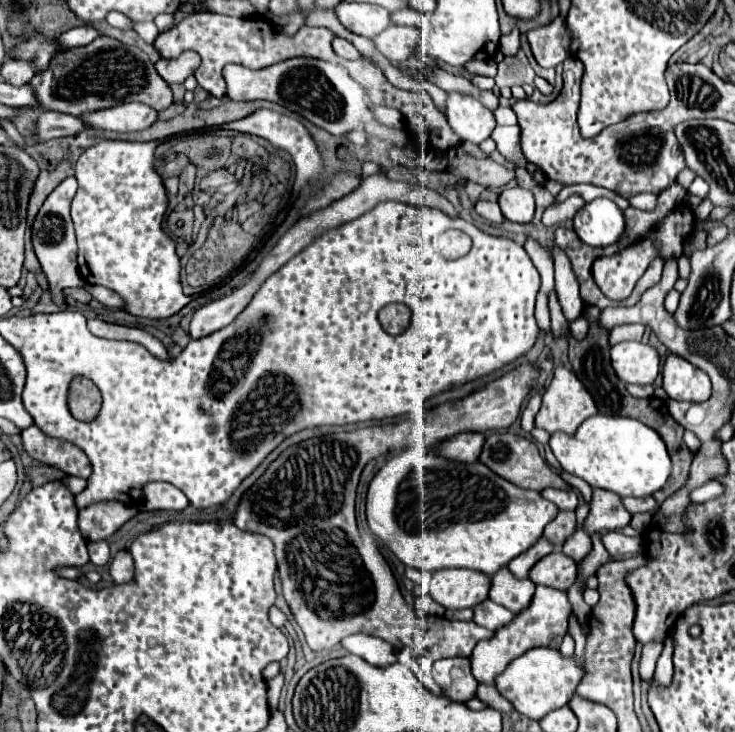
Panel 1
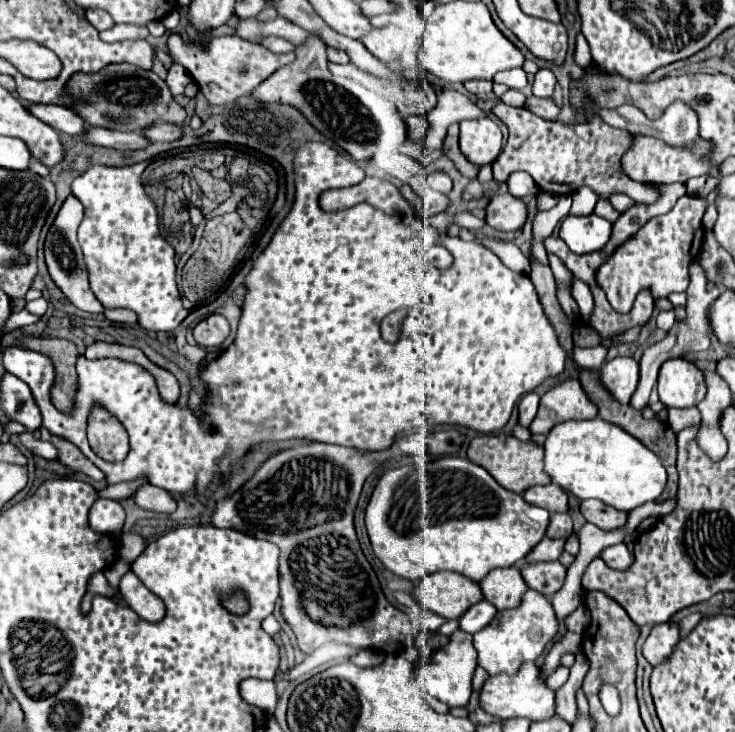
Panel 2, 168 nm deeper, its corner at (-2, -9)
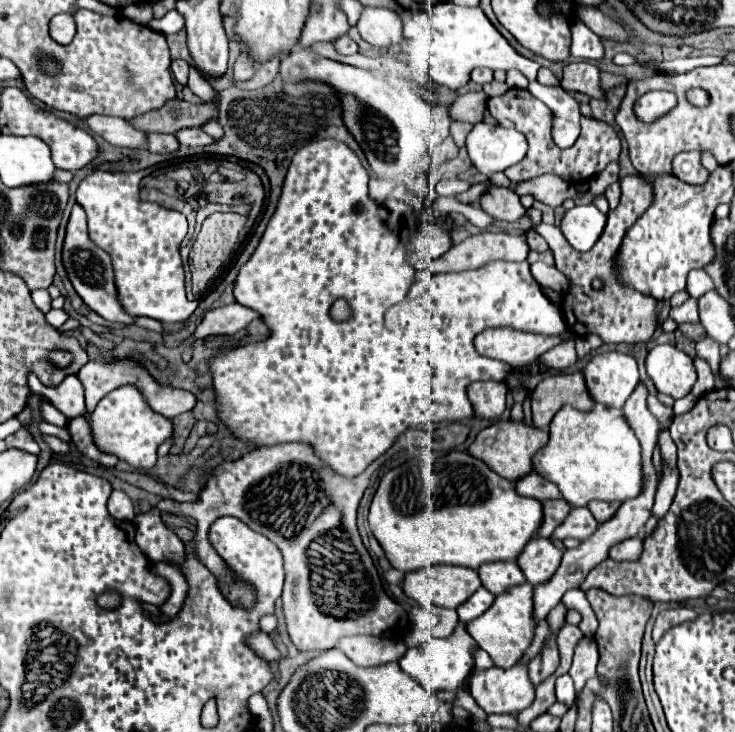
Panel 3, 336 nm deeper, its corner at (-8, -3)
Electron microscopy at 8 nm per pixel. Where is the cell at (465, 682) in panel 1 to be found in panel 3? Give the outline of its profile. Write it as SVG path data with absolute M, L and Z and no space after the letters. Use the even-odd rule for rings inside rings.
M458 622L454 632L448 638L430 638L418 648L410 648L400 660L400 668L412 676L416 682L420 682L428 692L440 692L440 690L458 690L460 684L470 676L474 668L474 652L478 644L474 638L468 634L466 624Z

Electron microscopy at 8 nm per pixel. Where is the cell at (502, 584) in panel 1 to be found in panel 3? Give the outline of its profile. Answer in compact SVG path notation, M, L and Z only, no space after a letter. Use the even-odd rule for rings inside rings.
M488 562L482 570L478 570L482 586L488 588L494 596L500 596L508 592L514 586L520 586L526 582L522 570L516 562Z

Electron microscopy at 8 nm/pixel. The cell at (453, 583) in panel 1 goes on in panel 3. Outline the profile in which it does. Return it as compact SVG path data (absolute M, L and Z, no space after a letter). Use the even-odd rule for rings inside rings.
M428 566L416 572L408 572L404 582L402 582L402 590L418 600L422 606L434 604L434 606L442 606L442 608L458 608L460 604L464 604L478 588L480 588L480 578L478 572L472 568L462 568L462 566Z

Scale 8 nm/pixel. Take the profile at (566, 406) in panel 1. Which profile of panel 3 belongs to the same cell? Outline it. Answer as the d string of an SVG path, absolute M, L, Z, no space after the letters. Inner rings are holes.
M582 372L550 374L532 392L532 418L538 428L550 424L556 412L570 404L576 410L592 410L594 400L586 388Z

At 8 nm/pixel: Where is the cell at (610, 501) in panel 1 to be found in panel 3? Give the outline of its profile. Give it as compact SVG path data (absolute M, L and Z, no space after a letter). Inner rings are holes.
M594 500L594 502L588 504L588 510L594 514L594 518L596 518L600 524L606 522L606 520L610 520L618 508L620 508L618 502L610 504L610 502L598 502L598 500Z

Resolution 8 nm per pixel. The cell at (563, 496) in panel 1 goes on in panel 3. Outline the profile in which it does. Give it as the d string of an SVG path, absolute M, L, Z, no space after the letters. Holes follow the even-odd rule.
M532 472L530 476L524 476L522 480L516 482L516 492L528 498L536 498L536 500L560 500L562 492L560 488L556 488L550 480L538 476L536 472Z

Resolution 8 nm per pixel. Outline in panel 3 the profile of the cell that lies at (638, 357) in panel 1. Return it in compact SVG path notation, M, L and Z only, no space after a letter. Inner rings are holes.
M622 352L596 354L582 374L594 402L606 408L622 408L640 380L634 356Z

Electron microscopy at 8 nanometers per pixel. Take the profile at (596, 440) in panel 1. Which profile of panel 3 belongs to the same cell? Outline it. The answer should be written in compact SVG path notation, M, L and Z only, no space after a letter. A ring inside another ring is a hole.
M594 406L590 412L562 408L550 424L550 440L534 458L534 472L554 482L564 500L572 506L586 506L590 500L624 502L644 488L642 448L622 412Z

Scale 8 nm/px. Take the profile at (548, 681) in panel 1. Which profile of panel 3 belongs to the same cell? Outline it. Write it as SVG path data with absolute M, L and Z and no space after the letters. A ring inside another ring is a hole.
M518 662L508 670L492 666L480 672L472 670L470 674L470 694L478 702L478 706L486 710L486 714L518 714L534 702L534 692L536 692L536 686L528 676L526 662Z

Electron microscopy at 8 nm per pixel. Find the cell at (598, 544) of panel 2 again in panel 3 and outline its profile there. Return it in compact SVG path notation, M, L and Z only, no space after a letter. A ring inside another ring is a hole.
M572 508L566 522L562 522L554 530L550 540L552 538L558 538L558 540L564 540L564 538L586 540L590 534L596 532L596 528L598 528L598 522L594 520L594 516L592 516L592 512L588 508Z

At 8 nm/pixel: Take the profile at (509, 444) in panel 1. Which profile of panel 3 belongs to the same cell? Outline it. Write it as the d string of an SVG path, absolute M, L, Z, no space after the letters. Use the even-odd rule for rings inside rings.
M508 420L508 422L494 422L492 426L484 428L474 438L468 452L474 458L486 462L502 478L516 482L522 476L532 472L532 458L546 446L546 442L548 442L548 430L546 428L532 428L532 426L526 426L524 422Z

